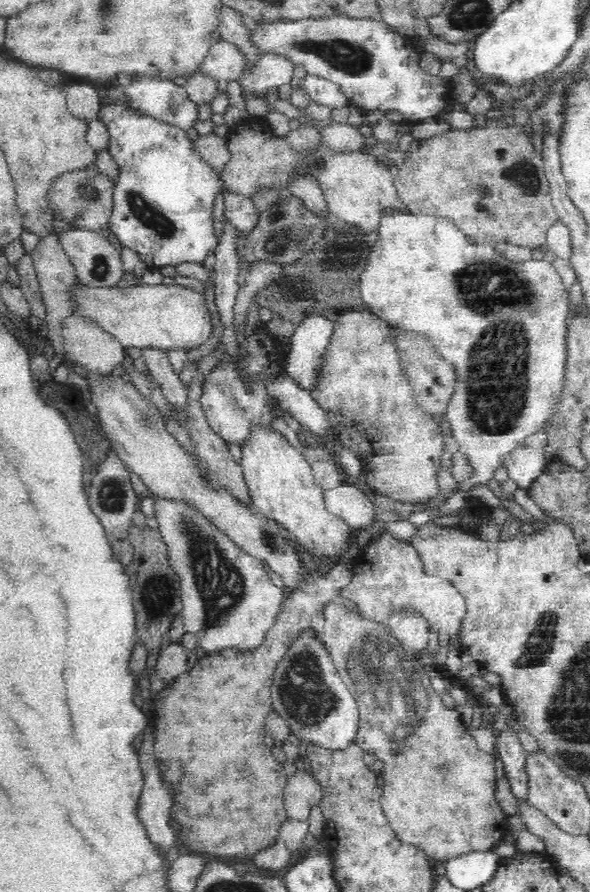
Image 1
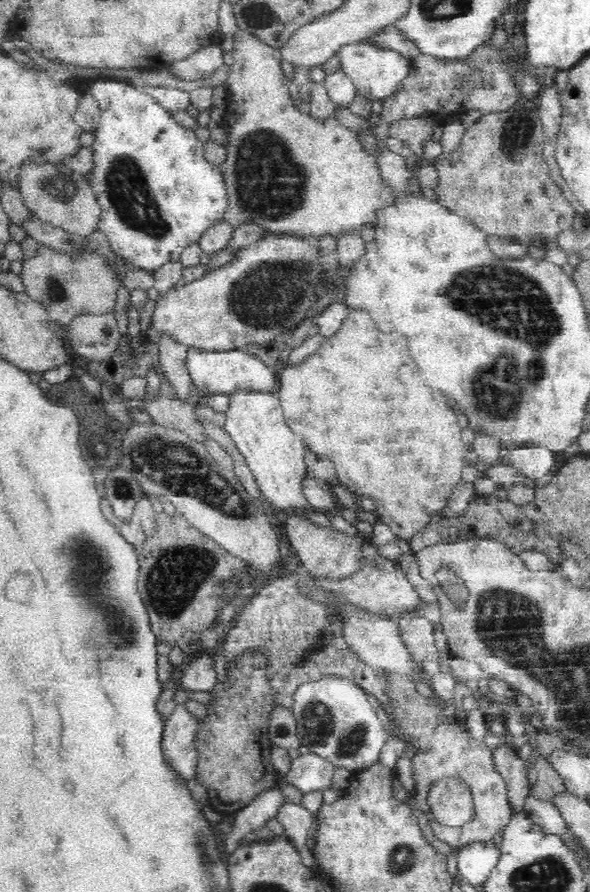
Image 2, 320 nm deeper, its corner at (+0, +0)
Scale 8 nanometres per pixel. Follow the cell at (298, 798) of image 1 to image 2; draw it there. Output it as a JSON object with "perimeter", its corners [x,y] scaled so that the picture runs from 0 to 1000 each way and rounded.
{"perimeter":[[[481,900],[469,910],[469,918],[480,924],[481,937],[507,953],[514,966],[532,971],[527,952],[519,948],[520,936],[531,923],[531,914],[512,900]]]}

